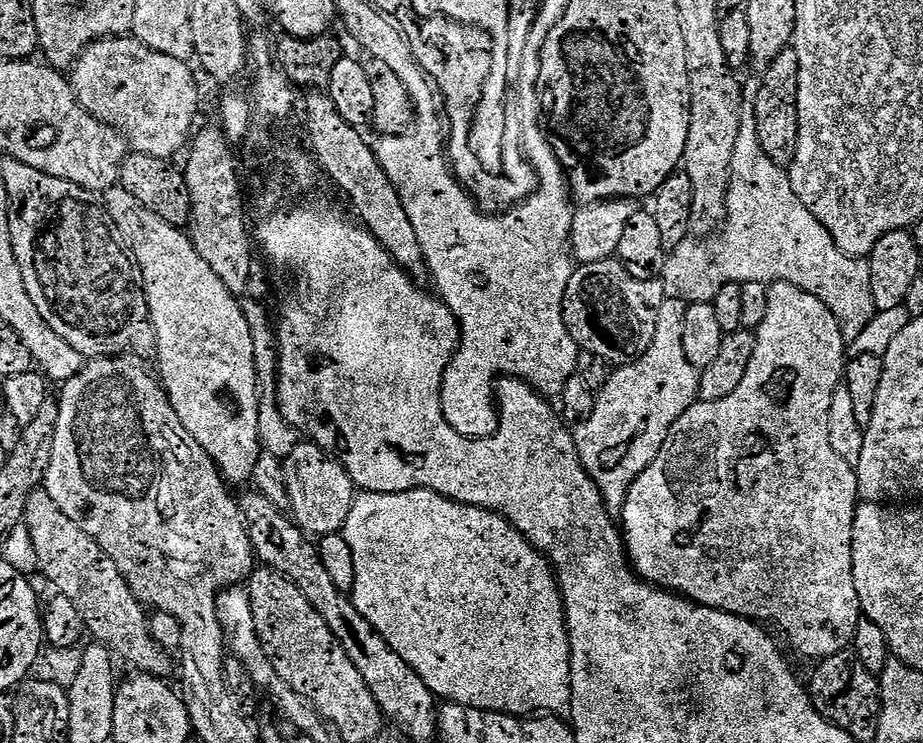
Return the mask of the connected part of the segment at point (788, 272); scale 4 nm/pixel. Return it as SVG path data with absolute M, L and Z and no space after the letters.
M750 106L741 109L738 142L735 143L731 170L722 236L717 242L702 246L698 246L694 240L683 240L676 248L671 249L662 277L664 296L670 300L683 300L688 304L707 304L728 284L762 282L770 286L778 281L786 281L826 302L830 314L838 318L845 345L854 343L877 313L868 265L863 259L848 256L838 250L826 226L822 226L822 222L818 222L818 218L811 214L810 210L806 210L798 194L794 193L787 171L780 168L762 150L757 132L756 112Z

